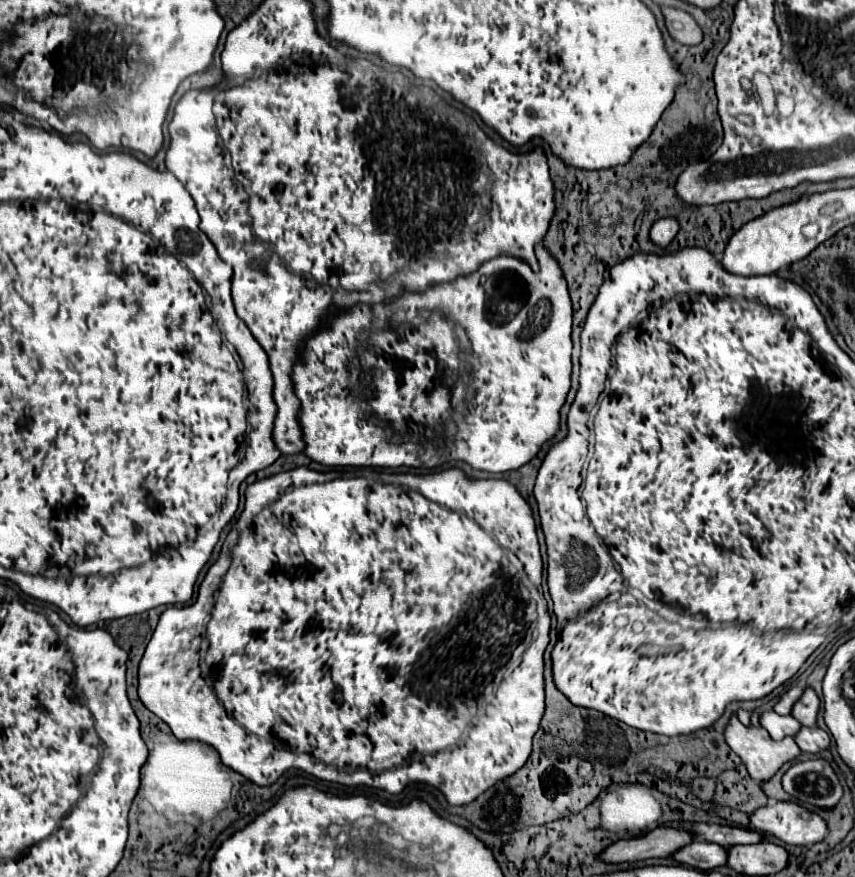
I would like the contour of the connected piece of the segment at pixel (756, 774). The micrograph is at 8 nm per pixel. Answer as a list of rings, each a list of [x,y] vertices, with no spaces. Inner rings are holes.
[[[736,716],[730,720],[728,728],[726,728],[726,742],[728,746],[742,758],[742,762],[746,764],[750,776],[756,782],[768,782],[786,762],[796,760],[802,750],[798,750],[798,744],[794,742],[794,738],[782,738],[782,740],[774,740],[770,738],[770,732],[764,728],[746,728]]]

